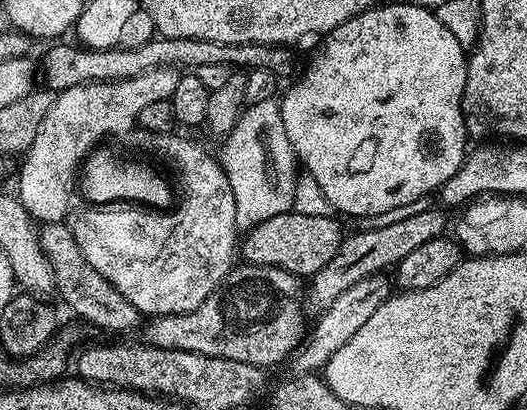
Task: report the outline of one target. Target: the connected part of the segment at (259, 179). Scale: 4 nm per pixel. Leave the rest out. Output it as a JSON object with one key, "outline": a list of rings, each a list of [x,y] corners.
{"outline":[[[276,98],[258,103],[248,104],[237,118],[236,125],[224,136],[219,151],[219,162],[225,171],[227,181],[231,185],[231,193],[235,197],[235,221],[238,228],[248,229],[267,221],[271,217],[279,217],[285,211],[292,211],[292,199],[295,193],[296,179],[299,174],[297,155],[291,149],[291,141],[287,141],[287,133],[283,129],[283,113],[281,104]]]}

